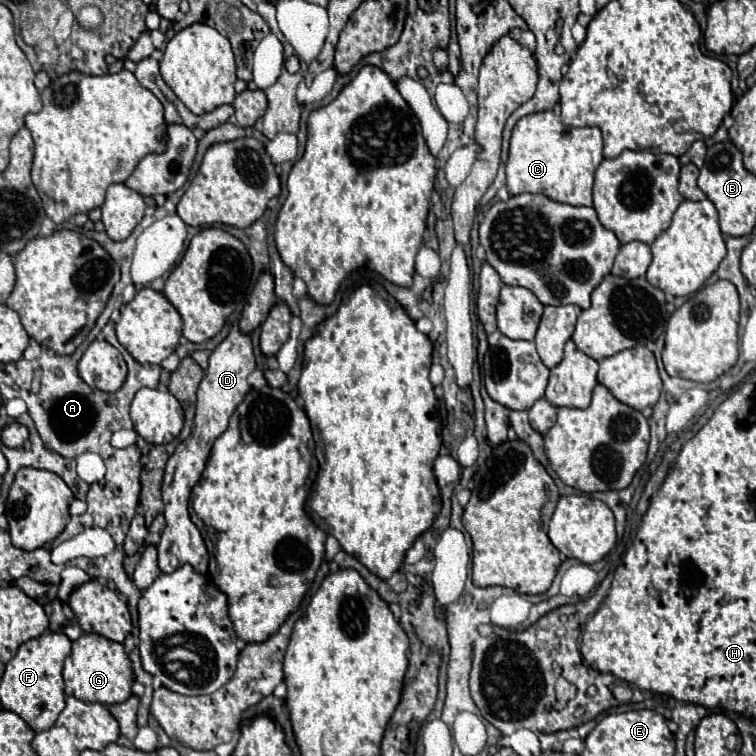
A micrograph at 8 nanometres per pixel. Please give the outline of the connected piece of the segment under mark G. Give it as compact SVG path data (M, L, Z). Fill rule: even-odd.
M82 634L72 642L72 654L64 662L66 694L84 702L120 704L132 696L132 662L120 642L112 642L100 634Z

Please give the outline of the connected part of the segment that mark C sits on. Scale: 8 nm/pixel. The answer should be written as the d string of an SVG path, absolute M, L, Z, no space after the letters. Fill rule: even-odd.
M556 104L552 110L528 114L518 120L518 124L512 130L510 138L510 156L506 164L506 176L508 176L508 190L510 194L544 194L556 202L564 202L570 206L592 206L592 182L594 172L604 160L603 138L598 128L574 128L566 126L561 121L561 107Z

